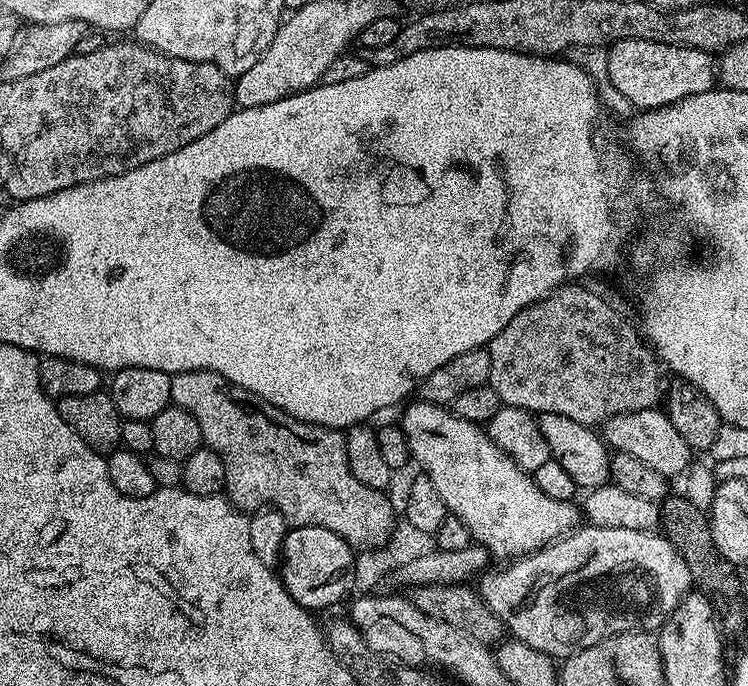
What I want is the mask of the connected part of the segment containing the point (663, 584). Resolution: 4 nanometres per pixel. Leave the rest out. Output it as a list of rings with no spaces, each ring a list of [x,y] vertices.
[[[580,526],[552,541],[544,548],[531,552],[529,556],[519,557],[507,566],[501,567],[497,576],[492,576],[482,587],[484,601],[488,603],[488,609],[502,621],[505,629],[510,633],[511,639],[526,642],[526,646],[534,646],[542,654],[553,658],[567,658],[602,642],[611,636],[617,636],[623,632],[652,632],[658,630],[672,616],[672,611],[683,602],[693,587],[692,575],[678,550],[668,540],[668,537],[656,532],[639,532],[638,530],[614,530],[613,528],[593,528],[591,526]]]

